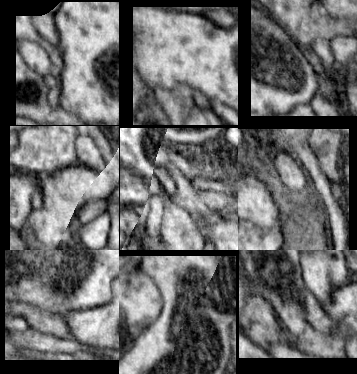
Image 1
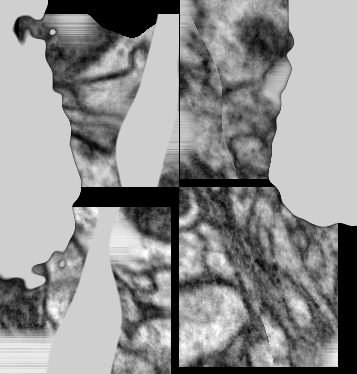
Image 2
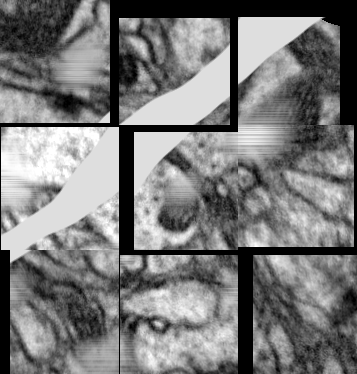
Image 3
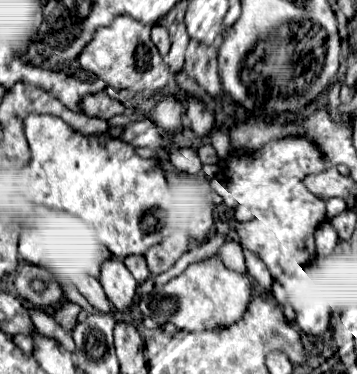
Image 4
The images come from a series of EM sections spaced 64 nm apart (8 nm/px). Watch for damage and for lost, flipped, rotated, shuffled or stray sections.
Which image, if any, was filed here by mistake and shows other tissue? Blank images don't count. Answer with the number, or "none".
none

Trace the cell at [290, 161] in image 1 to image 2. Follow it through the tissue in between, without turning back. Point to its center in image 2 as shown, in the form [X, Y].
[301, 312]

